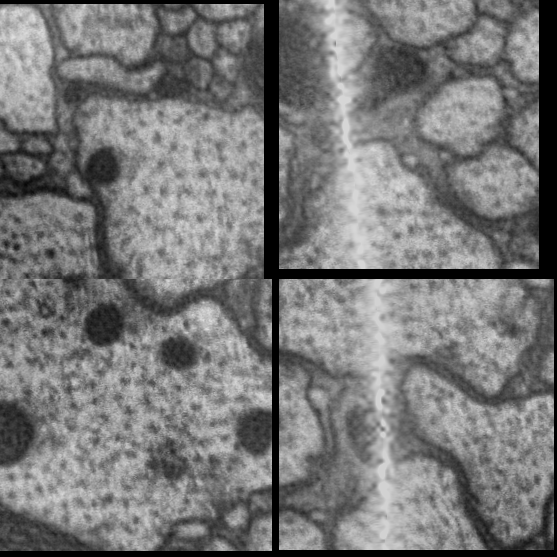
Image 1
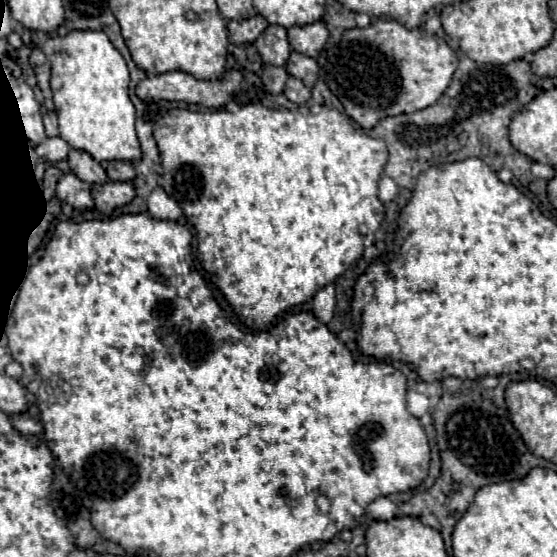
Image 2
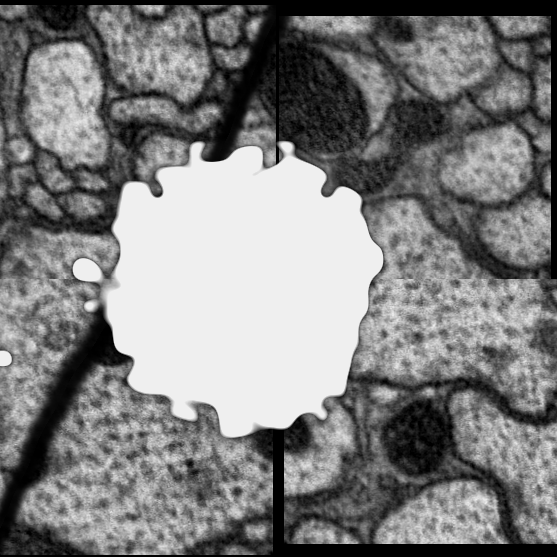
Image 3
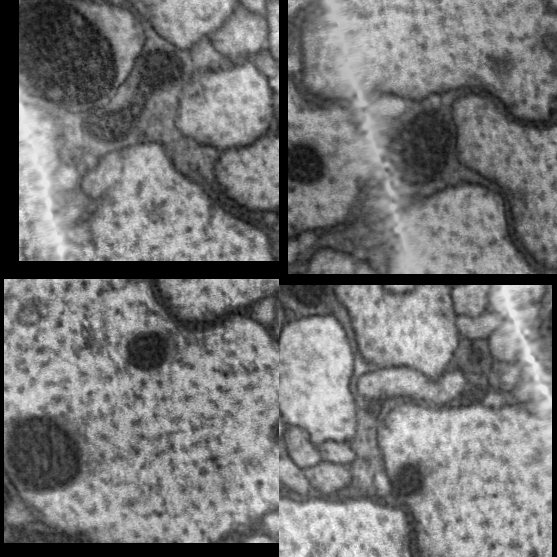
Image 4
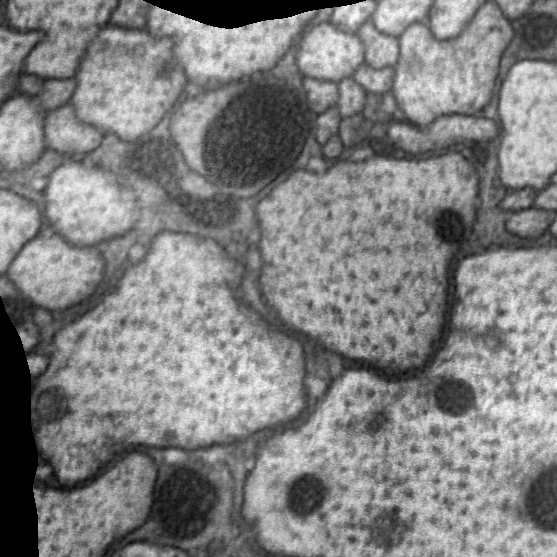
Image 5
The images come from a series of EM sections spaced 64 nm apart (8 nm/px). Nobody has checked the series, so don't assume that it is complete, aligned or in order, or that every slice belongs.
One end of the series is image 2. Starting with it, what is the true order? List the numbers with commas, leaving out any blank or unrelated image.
2, 1, 5, 3, 4

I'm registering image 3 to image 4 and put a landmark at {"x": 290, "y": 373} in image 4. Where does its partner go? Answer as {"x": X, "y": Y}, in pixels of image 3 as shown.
{"x": 38, "y": 96}

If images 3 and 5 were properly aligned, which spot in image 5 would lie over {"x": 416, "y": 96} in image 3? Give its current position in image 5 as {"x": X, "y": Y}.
{"x": 156, "y": 133}

